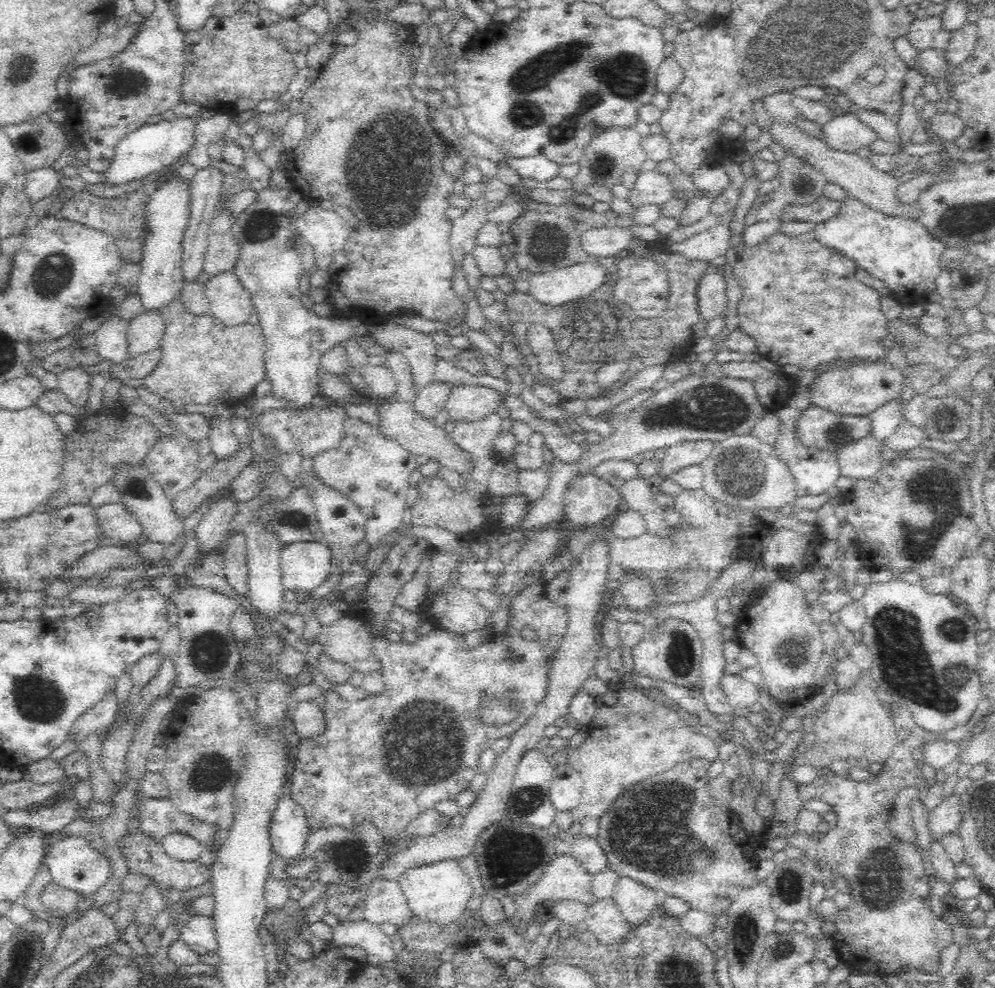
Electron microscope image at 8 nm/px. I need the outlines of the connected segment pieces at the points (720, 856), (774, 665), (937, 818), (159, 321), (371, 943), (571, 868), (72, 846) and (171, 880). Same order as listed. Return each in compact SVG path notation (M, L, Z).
M701 759L690 762L680 762L680 764L674 764L670 770L666 770L666 772L662 772L662 774L652 776L650 779L643 780L641 783L634 784L633 787L627 788L613 803L609 812L606 812L606 815L599 819L596 840L598 844L602 845L602 849L604 849L604 853L606 853L607 864L617 872L619 878L625 877L647 888L654 889L659 892L661 897L674 896L674 898L680 898L680 900L686 902L690 908L698 911L710 912L713 904L712 915L717 918L721 914L725 914L729 911L730 905L742 891L760 883L758 878L756 878L756 872L754 872L754 864L756 864L756 860L759 860L758 850L760 850L760 842L756 840L758 836L756 836L754 832L750 832L748 828L744 828L744 824L734 816L734 812L732 812L728 806L722 808L722 806L712 798L710 787L708 786L710 781L708 780L710 766L710 762Z
M776 579L766 586L761 586L734 624L742 648L748 648L756 655L757 662L760 662L760 670L766 680L766 686L768 686L768 692L778 702L794 702L794 700L804 702L816 691L816 666L819 666L825 645L821 627L812 620L811 605L806 602L804 594L800 585L794 581Z
M952 793L928 816L928 828L933 840L958 831L962 822L963 807L960 795Z
M141 312L130 322L127 333L129 358L159 349L164 336L164 321L160 313Z
M366 919L359 921L344 921L332 929L331 945L358 947L366 954L378 956L388 966L393 964L394 948L390 936L387 936L379 924Z
M572 854L555 855L554 860L546 867L542 879L531 888L524 890L516 896L502 898L502 906L506 916L518 919L518 925L524 929L532 925L529 924L533 914L540 906L552 906L561 900L575 900L586 904L588 907L594 904L596 896L592 893L593 876L573 857Z
M80 835L58 837L55 843L50 844L43 856L50 876L57 884L68 890L76 890L87 897L92 897L108 880L111 866L109 859L98 852L88 839Z
M125 832L119 838L121 855L130 871L140 873L155 880L158 885L166 885L177 891L186 891L211 882L210 867L201 865L198 861L181 861L169 857L164 847L153 838L144 835Z

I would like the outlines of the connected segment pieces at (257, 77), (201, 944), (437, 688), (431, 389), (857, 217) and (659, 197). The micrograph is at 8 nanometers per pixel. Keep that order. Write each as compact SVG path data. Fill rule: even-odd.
M242 8L229 17L212 15L196 32L185 35L185 72L183 75L182 100L196 103L216 113L235 116L246 110L254 110L262 100L276 101L284 94L300 70L293 62L293 54L273 36L258 15Z
M190 910L190 918L187 923L184 923L178 931L178 938L185 942L192 951L198 954L211 954L217 950L217 936L214 928L214 921L211 916L204 916L202 914L193 914Z
M542 578L526 585L510 600L504 632L486 638L472 650L458 650L458 634L450 634L440 628L430 630L414 642L392 642L374 633L371 655L379 663L384 677L383 692L369 694L362 700L341 698L336 690L324 693L324 732L316 738L301 738L298 754L294 756L288 790L306 816L307 832L311 835L322 828L340 826L346 832L359 833L366 821L374 824L388 840L402 835L406 827L425 810L436 809L441 801L455 801L460 792L470 788L483 752L491 748L495 740L511 738L544 702L550 666L569 626L566 610L564 603L548 599L546 580ZM526 626L536 631L534 639L525 640L520 635ZM505 648L510 652L507 658ZM486 693L492 699L498 697L506 701L516 697L522 703L520 714L508 724L482 724L474 714L479 700Z
M433 381L426 388L422 388L415 396L414 404L411 404L414 413L432 419L435 414L445 408L446 400L453 386L454 384L450 382Z
M854 197L842 201L838 216L816 224L814 233L818 241L842 252L854 260L858 268L884 282L891 295L901 289L925 290L934 294L940 260L948 248L946 240L932 235L920 221L890 216Z
M640 171L634 186L628 189L628 198L635 208L649 204L660 206L673 198L673 188L669 180L658 171Z

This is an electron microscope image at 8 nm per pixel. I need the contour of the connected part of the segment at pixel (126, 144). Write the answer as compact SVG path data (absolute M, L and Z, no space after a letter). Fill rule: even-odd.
M178 115L172 120L162 119L156 124L145 124L120 140L114 150L112 167L102 173L102 184L120 186L133 180L142 179L151 172L172 165L184 152L188 152L196 141L196 122L191 117Z

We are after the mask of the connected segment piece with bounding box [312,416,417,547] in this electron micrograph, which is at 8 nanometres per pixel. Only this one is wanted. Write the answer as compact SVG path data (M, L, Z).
M346 416L342 420L344 436L334 450L323 450L313 457L313 474L322 484L340 491L348 500L358 505L366 517L364 542L376 546L384 536L394 534L407 519L406 493L408 478L417 466L412 456L398 441L386 438L376 428L360 418Z

